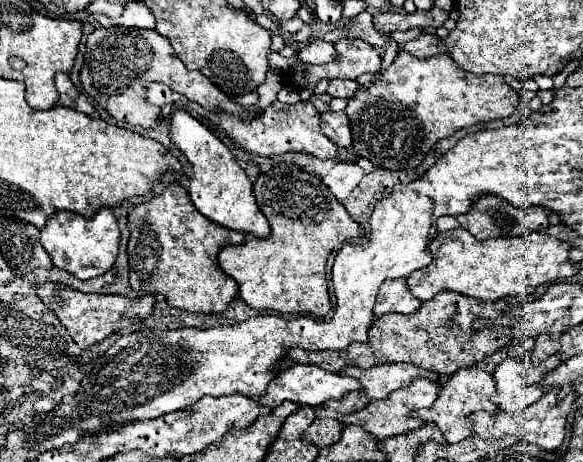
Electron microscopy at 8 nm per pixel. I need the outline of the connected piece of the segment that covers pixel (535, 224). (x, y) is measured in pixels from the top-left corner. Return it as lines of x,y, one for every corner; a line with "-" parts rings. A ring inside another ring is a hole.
480,195
472,203
472,209
464,215
458,215
456,219
460,221
460,225
466,231
470,231
480,241
490,239
490,237
518,237
518,235
528,235
532,231
548,229
546,209
542,209
542,207
512,207
512,203
508,203
496,195
-
480,213
492,213
492,215
480,215

